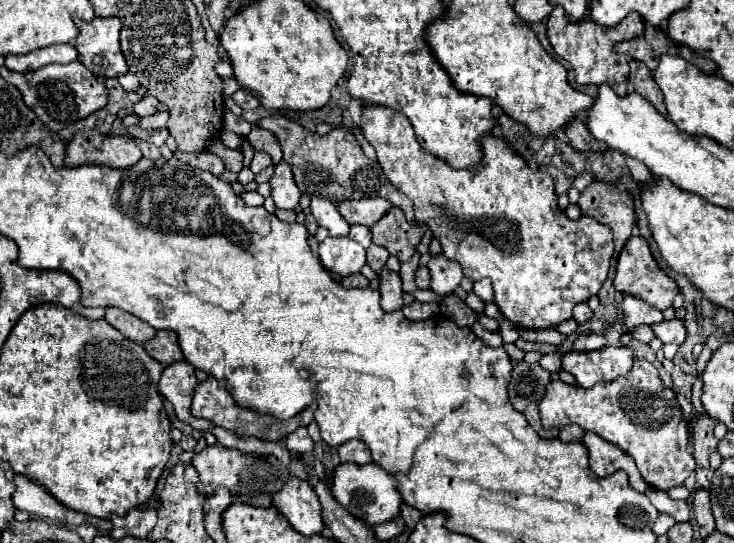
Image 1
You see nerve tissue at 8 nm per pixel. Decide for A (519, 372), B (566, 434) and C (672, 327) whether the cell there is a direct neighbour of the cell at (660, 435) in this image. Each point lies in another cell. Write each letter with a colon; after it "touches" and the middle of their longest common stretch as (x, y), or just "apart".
A: touches (544, 391)
B: touches (574, 425)
C: apart

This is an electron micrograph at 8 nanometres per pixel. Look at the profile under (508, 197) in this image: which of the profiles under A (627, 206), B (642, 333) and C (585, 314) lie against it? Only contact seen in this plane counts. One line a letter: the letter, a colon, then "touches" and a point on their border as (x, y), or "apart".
A: touches (605, 225)
B: apart
C: touches (575, 305)

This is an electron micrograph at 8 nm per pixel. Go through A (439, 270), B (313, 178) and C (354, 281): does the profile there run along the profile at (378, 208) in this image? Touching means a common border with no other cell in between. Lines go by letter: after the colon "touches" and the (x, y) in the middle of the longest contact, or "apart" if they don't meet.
A: apart
B: touches (369, 198)
C: apart

